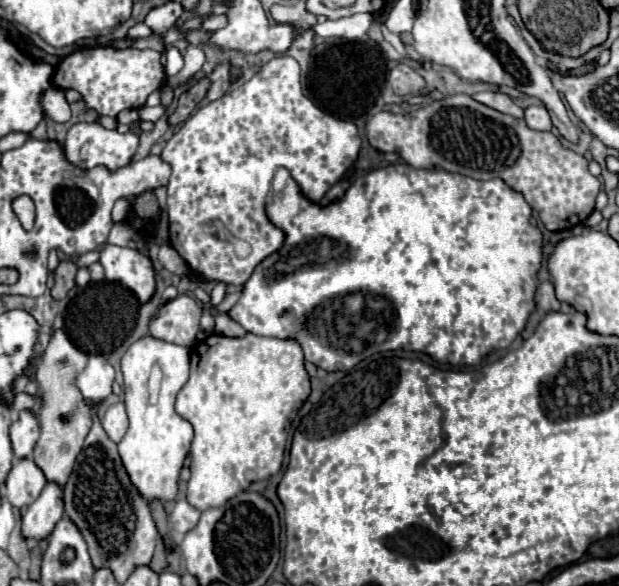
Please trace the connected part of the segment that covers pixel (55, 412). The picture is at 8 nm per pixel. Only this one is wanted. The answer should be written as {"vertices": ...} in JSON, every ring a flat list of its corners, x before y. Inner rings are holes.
{"vertices":[[56,330,48,350,42,356,42,364,38,368,38,384,42,386,42,402,40,402,40,440,34,448,34,462,44,472,48,482,58,482,58,486,64,486,74,470,76,456,82,448,82,442,92,426,90,410,82,402,80,390,74,386,74,378,78,372,84,370,88,362,88,356,80,352,64,334,62,330],[62,416,70,416,68,422,62,422]]}

